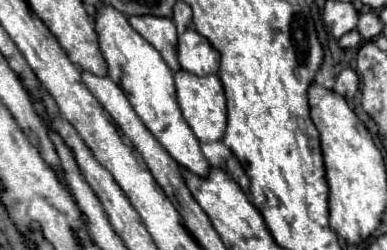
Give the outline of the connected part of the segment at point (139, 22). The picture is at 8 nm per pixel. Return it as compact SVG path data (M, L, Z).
M131 16L129 22L153 48L159 50L173 72L181 68L177 62L177 30L173 20L155 16Z

